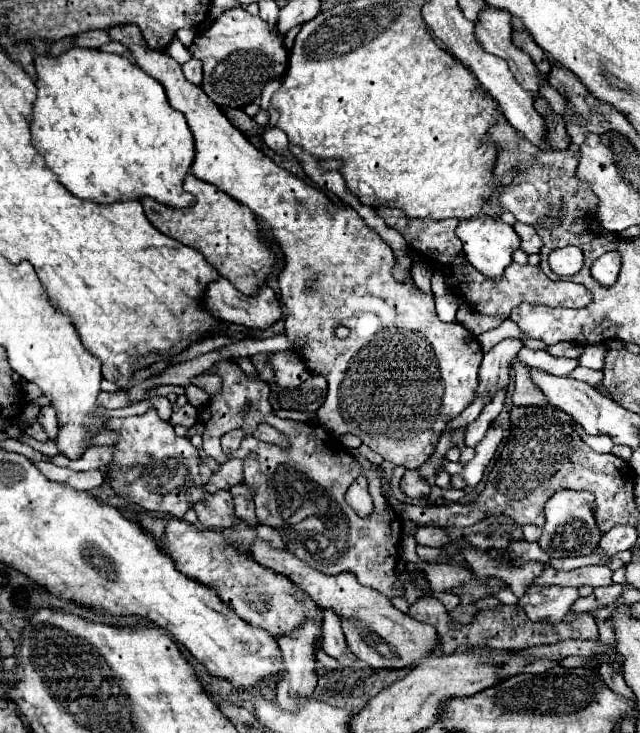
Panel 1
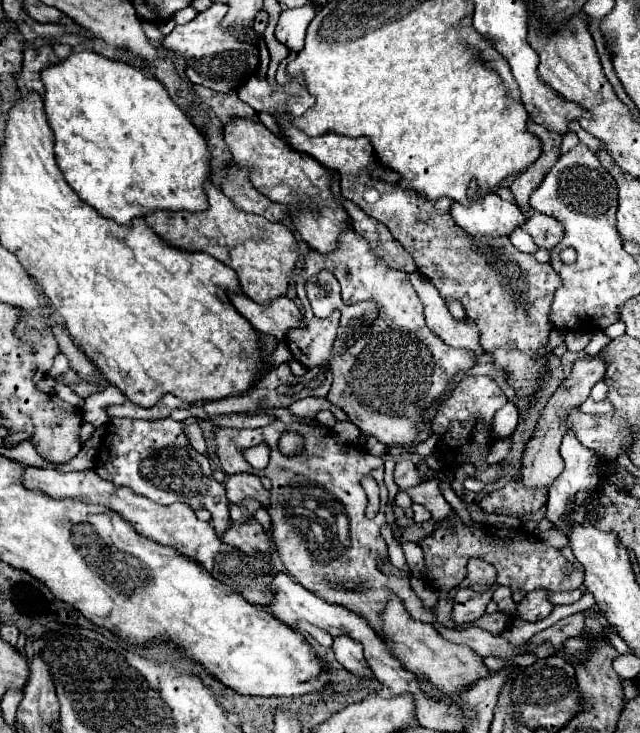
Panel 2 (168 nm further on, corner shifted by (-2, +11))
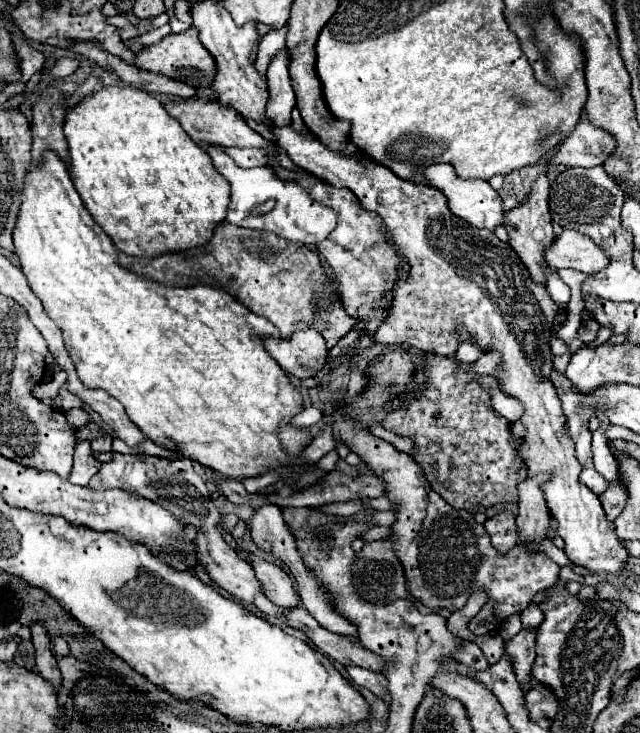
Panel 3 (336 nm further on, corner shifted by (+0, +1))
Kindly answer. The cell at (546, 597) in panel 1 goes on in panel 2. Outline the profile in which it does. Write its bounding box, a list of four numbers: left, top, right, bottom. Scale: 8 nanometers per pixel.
[517,590,553,622]

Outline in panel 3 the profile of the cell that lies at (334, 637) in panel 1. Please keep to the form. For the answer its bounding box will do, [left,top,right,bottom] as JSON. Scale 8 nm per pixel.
[345,666,389,702]

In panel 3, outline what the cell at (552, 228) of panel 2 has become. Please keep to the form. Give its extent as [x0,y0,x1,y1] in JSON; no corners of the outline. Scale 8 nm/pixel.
[543,228,607,274]

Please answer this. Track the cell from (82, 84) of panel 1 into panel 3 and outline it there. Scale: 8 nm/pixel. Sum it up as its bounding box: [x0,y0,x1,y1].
[63,84,229,258]

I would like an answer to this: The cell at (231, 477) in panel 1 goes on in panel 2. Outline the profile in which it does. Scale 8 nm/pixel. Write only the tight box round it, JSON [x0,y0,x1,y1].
[225,474,269,508]

